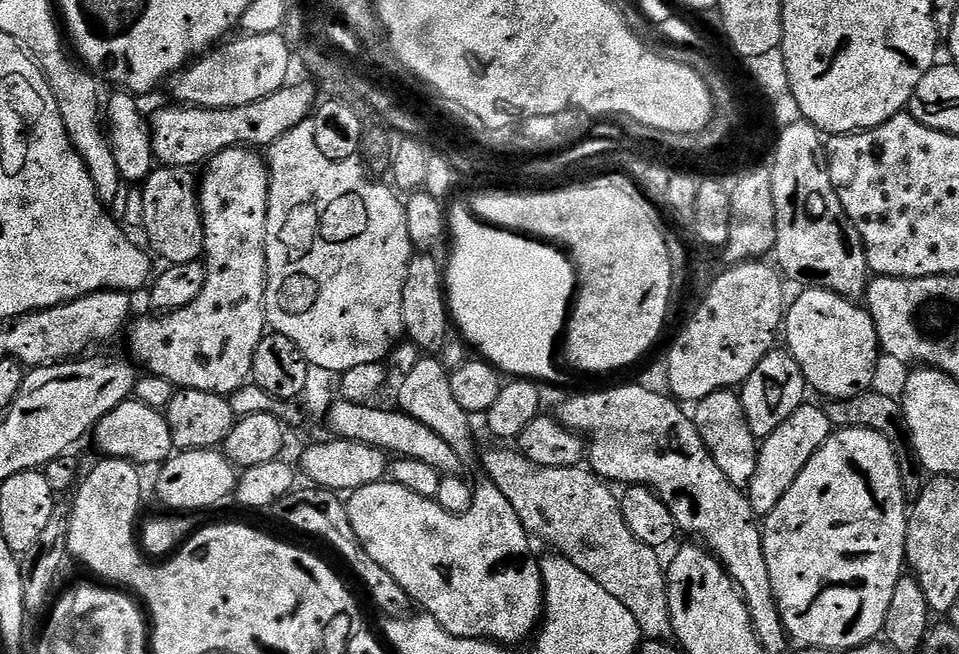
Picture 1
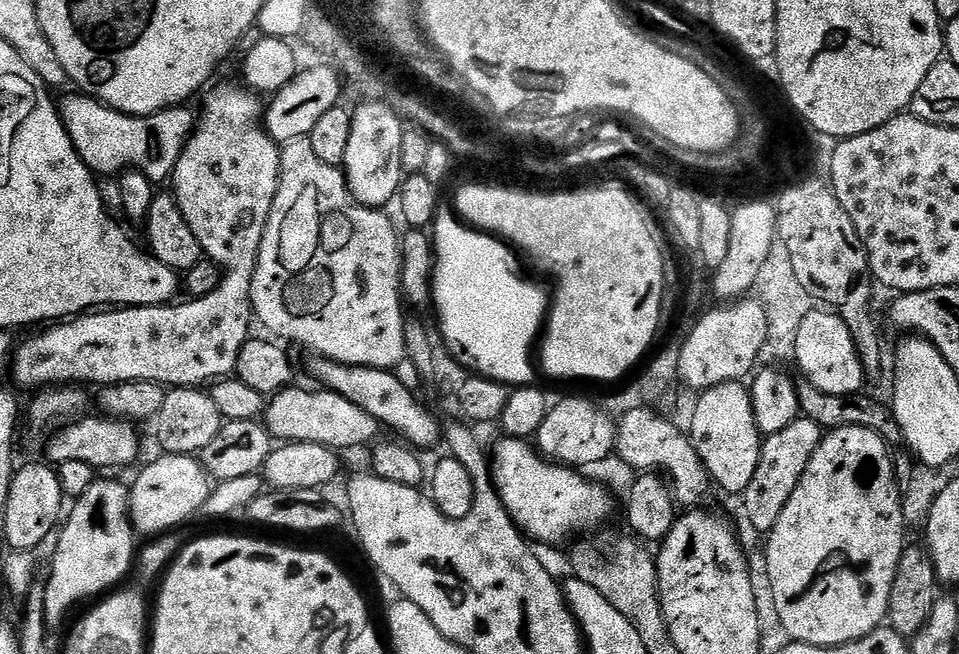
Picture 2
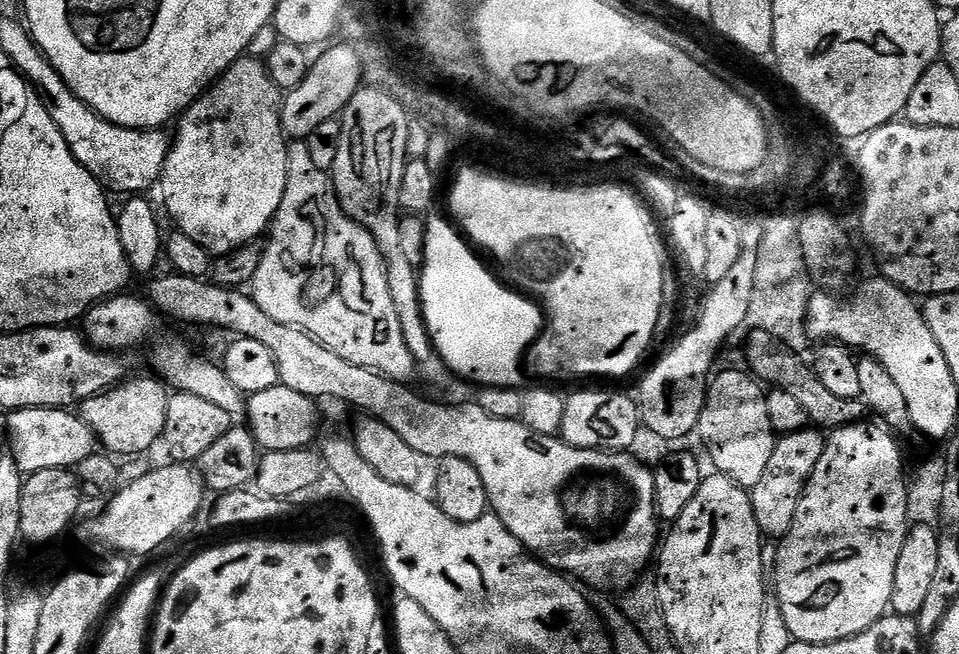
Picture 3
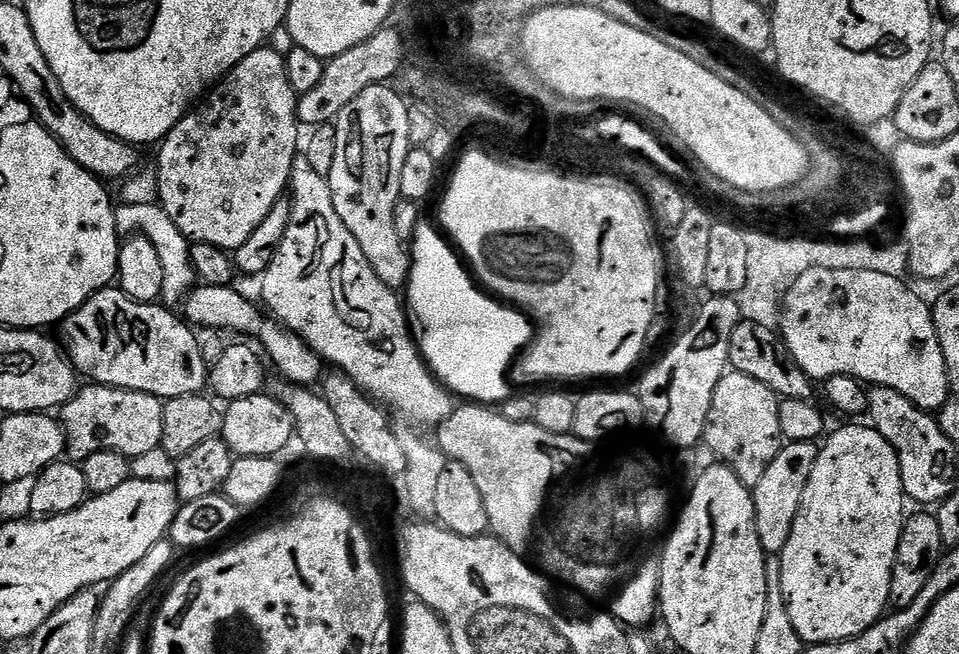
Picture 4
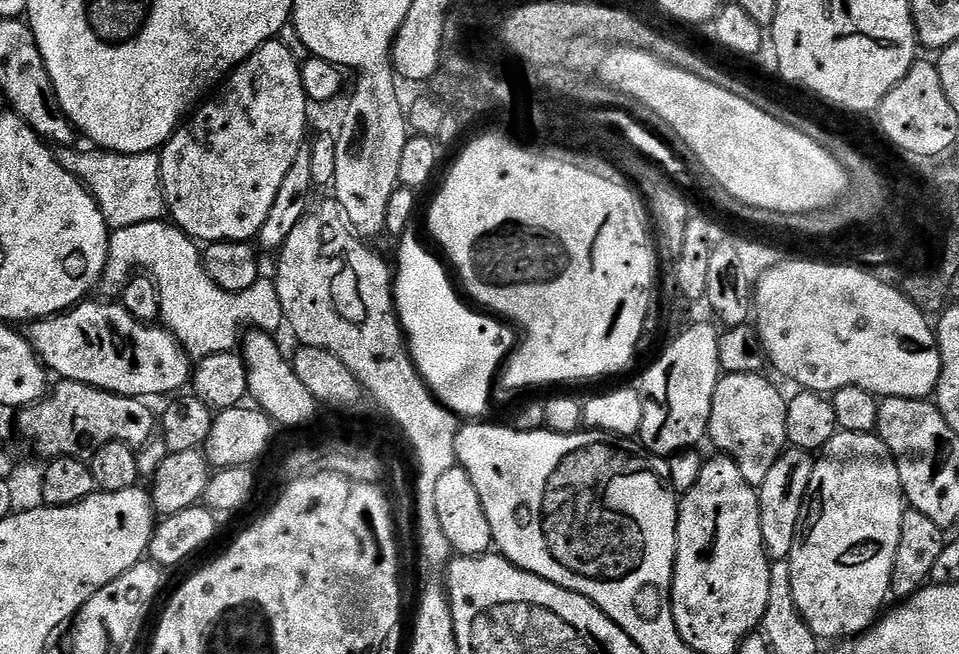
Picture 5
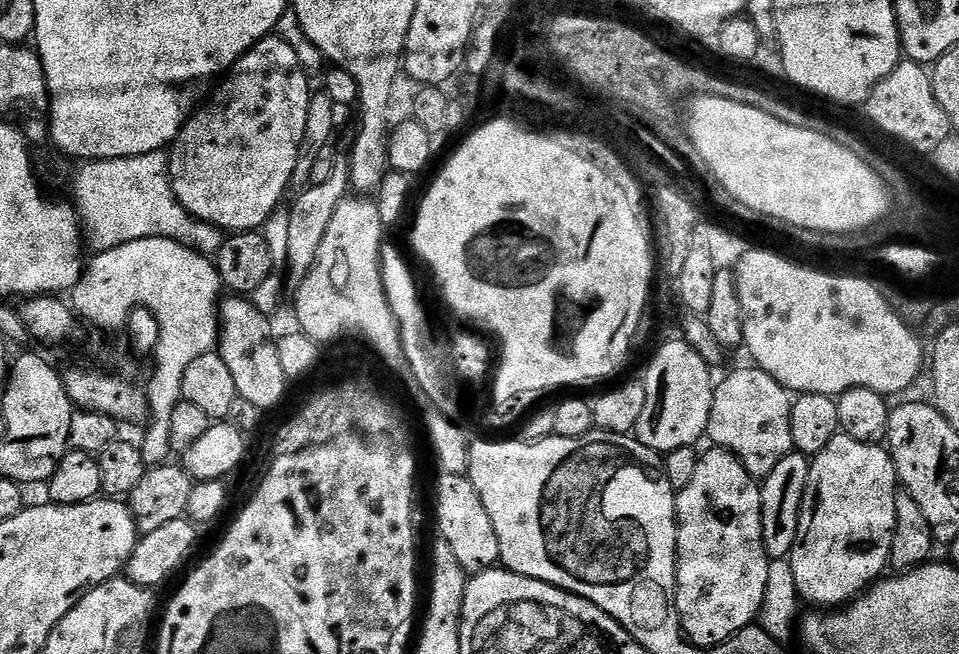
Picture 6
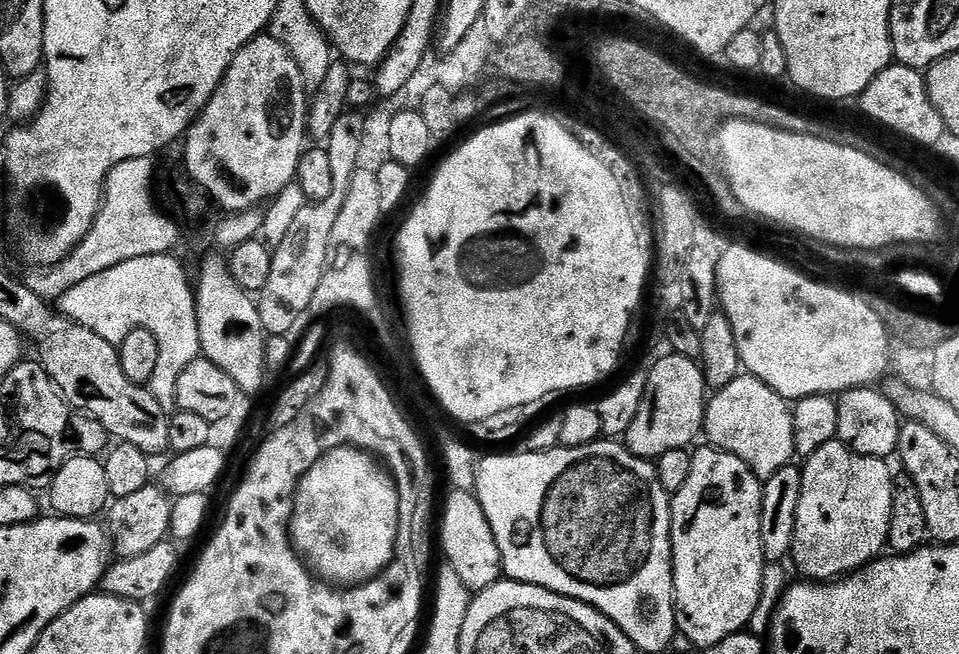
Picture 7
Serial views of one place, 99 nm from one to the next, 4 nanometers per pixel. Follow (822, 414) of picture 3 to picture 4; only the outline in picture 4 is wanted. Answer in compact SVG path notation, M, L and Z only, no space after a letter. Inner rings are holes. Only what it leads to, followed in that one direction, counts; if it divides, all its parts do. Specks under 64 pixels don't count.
M741 319L730 338L728 363L735 371L746 374L750 378L758 378L758 382L770 386L770 390L774 390L777 396L783 399L813 399L814 381L805 374L802 366L798 366L798 362L784 345L781 333L777 329L758 326L758 322Z

